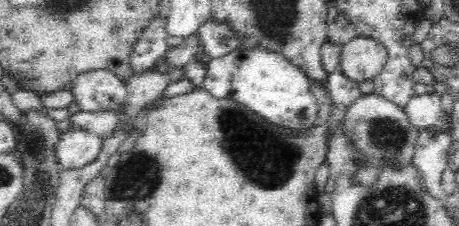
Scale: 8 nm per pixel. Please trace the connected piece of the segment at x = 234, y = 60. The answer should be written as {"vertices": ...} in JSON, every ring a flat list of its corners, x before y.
{"vertices":[[258,48,236,49,210,59,201,89,214,98,227,98,250,106,254,112,288,128,308,128,318,123,316,101,311,93,309,78,291,60,275,52]]}

